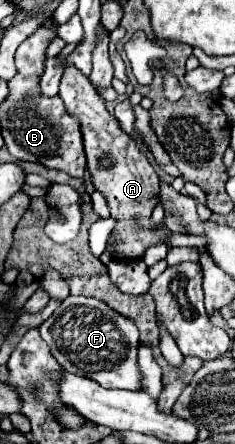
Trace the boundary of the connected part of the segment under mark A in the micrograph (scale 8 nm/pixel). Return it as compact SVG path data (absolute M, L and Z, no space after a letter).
M67 67L61 77L61 89L59 97L63 99L67 111L81 119L81 131L83 131L83 143L87 153L87 171L91 175L91 183L95 191L99 191L111 211L111 217L117 221L109 243L107 253L125 263L133 263L137 259L143 259L145 251L153 245L165 243L169 245L171 231L165 223L153 223L151 211L157 201L157 171L149 163L147 155L139 149L139 145L119 127L119 121L105 109L103 99L97 95L95 87L89 83L87 77L75 67Z

